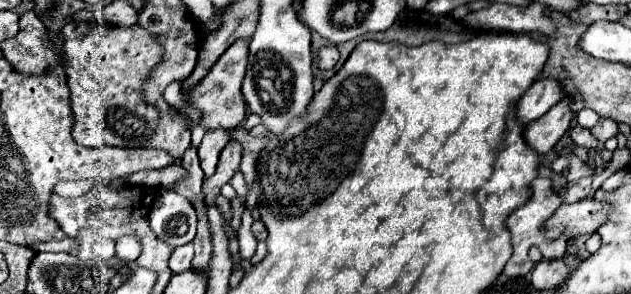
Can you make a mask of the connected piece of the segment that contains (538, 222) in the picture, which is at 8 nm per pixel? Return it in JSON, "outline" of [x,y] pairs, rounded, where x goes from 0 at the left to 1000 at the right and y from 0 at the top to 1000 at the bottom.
{"outline":[[[851,605],[851,612],[845,612],[842,639],[845,639],[845,673],[842,673],[842,687],[832,694],[832,701],[826,701],[826,707],[819,707],[819,714],[803,741],[803,755],[800,755],[803,776],[807,776],[807,789],[810,789],[810,803],[813,803],[813,871],[810,871],[810,884],[803,891],[803,905],[800,905],[800,918],[797,918],[800,939],[832,939],[835,925],[845,918],[845,891],[842,891],[838,871],[835,871],[835,850],[838,850],[842,837],[851,837],[851,844],[857,850],[857,864],[861,864],[864,884],[892,878],[892,857],[886,857],[886,844],[889,844],[889,850],[895,844],[899,810],[895,810],[895,803],[886,803],[886,816],[867,816],[867,803],[864,803],[864,789],[861,789],[861,762],[883,721],[883,707],[892,694],[892,673],[873,639],[873,605]]]}

